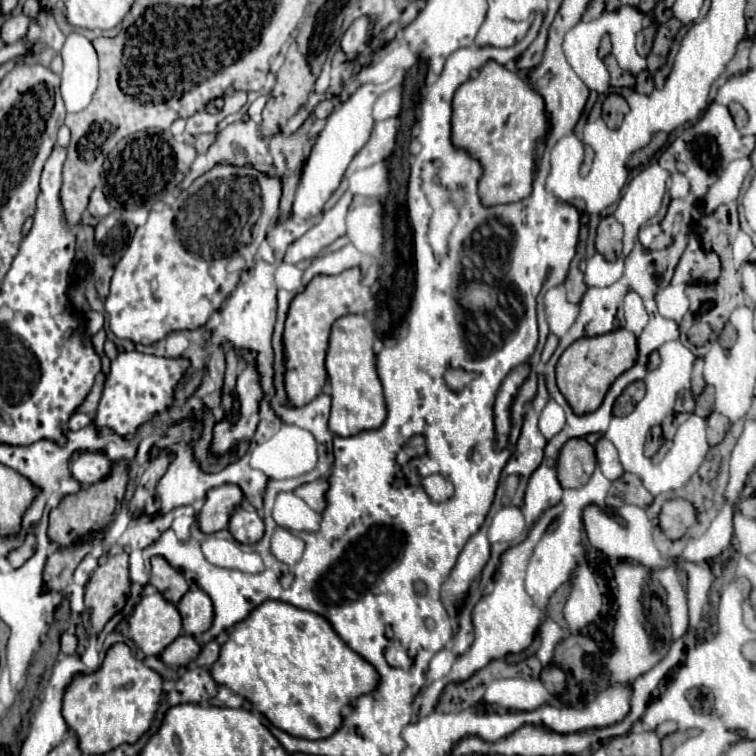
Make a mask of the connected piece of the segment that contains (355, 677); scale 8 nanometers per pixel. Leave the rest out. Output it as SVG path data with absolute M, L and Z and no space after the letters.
M277 600L263 602L247 620L229 630L229 640L221 646L219 660L211 666L211 676L219 686L227 686L235 694L247 698L253 710L261 712L273 726L291 736L309 740L329 738L337 732L343 720L341 710L359 696L373 692L379 684L377 670L339 638L327 618Z

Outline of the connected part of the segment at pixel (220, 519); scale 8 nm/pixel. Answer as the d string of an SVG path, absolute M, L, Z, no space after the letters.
M223 484L207 492L205 504L199 514L199 526L205 534L213 534L217 530L227 528L231 512L241 506L245 500L241 488L235 484Z

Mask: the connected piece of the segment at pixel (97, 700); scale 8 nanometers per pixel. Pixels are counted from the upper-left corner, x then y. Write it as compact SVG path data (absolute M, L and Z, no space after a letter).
M115 644L97 672L71 682L63 698L63 716L77 734L83 754L105 754L121 744L135 744L151 728L163 696L163 678L147 668L127 644Z

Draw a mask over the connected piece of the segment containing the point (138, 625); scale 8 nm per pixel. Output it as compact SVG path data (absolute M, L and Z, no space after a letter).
M159 592L151 594L151 598L143 598L129 616L127 628L133 642L147 656L159 656L177 636L183 634L183 622L177 606L169 604Z

